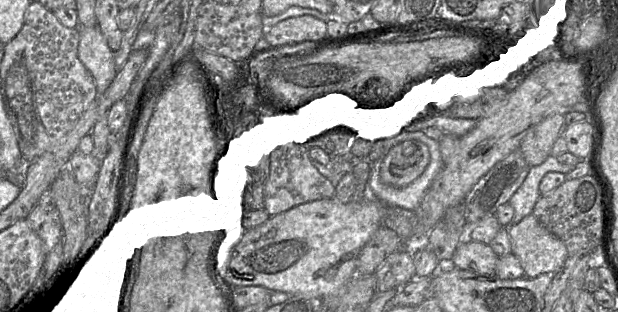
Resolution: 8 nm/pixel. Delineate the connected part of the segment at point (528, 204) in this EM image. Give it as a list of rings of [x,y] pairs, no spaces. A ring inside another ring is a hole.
[[[553,155],[540,165],[530,167],[529,172],[522,185],[510,198],[508,203],[514,209],[514,217],[506,228],[519,223],[524,217],[532,214],[534,206],[540,198],[539,186],[542,178],[548,172],[560,172],[568,174],[576,165],[563,165],[558,162],[557,157]]]

